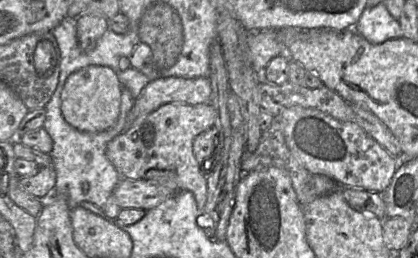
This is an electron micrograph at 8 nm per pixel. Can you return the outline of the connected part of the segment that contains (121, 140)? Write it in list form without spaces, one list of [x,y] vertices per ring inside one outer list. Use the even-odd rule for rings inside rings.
[[[210,102],[197,105],[167,103],[128,124],[122,133],[108,142],[105,153],[121,178],[151,180],[162,185],[172,185],[176,190],[192,192],[201,213],[207,199],[207,178],[200,171],[193,154],[193,141],[200,133],[213,128],[215,121],[216,112]]]

